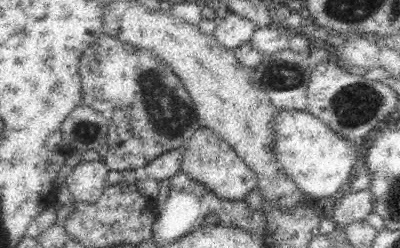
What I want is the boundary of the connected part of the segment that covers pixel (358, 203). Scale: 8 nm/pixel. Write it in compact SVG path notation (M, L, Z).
M369 189L352 193L342 192L336 199L334 213L328 215L338 229L361 222L372 213L374 196Z

